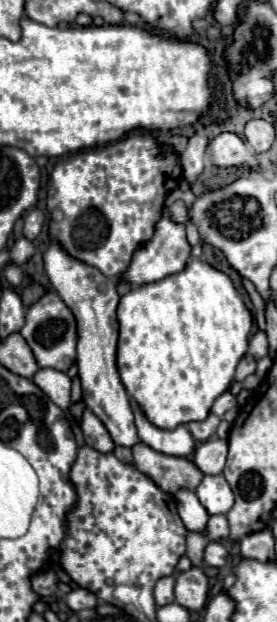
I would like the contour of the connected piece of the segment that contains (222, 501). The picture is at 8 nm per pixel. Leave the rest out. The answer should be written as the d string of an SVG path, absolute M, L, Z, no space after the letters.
M203 475L195 493L209 515L227 513L235 503L233 491L223 475Z

